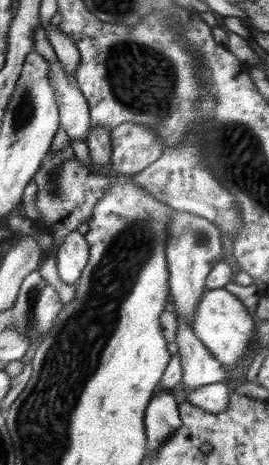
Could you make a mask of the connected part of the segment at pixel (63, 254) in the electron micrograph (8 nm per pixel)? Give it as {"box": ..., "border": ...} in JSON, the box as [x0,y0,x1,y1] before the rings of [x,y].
{"box":[55,229,89,286],"border":[[[77,229],[69,231],[59,245],[55,260],[63,283],[74,286],[89,261],[89,242]]]}

